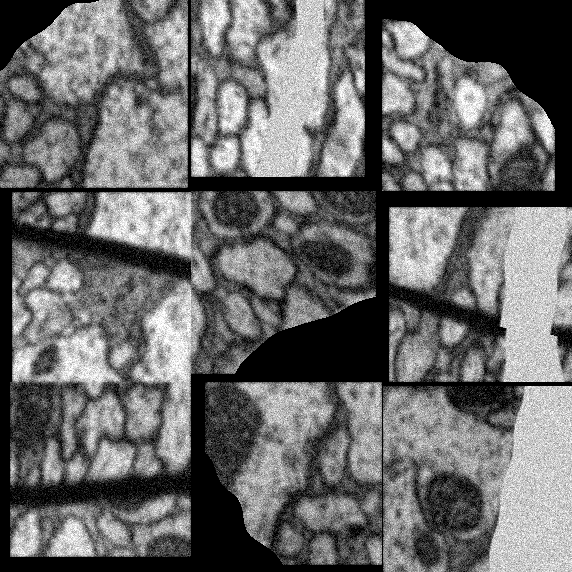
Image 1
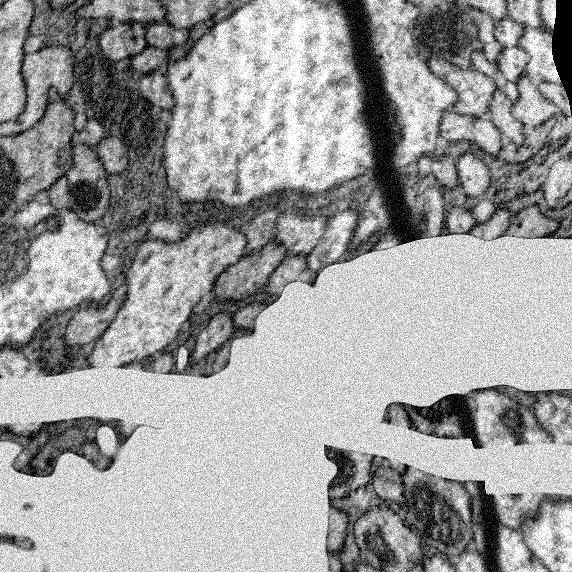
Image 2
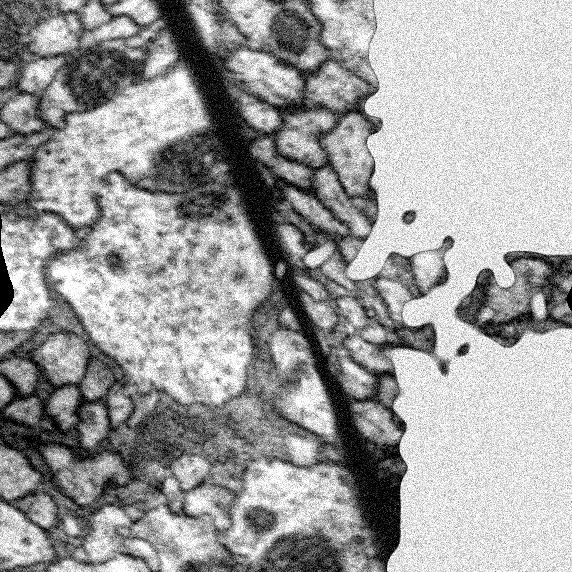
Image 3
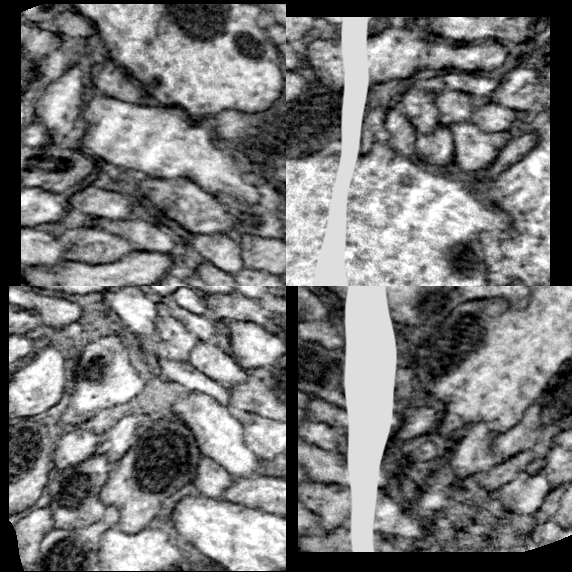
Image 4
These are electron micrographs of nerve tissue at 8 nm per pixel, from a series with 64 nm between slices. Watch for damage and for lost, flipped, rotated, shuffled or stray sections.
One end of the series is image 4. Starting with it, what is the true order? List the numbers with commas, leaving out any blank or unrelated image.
4, 3, 1, 2

